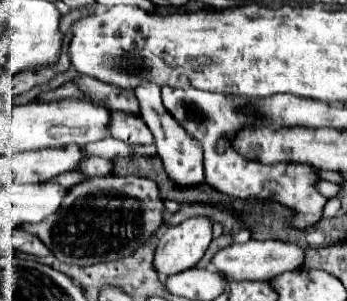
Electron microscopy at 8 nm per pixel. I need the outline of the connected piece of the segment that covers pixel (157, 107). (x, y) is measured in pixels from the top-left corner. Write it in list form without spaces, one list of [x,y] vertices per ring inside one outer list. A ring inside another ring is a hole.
[[[141,83],[133,93],[139,99],[141,117],[143,117],[143,121],[147,123],[147,127],[151,129],[151,133],[155,137],[159,157],[163,159],[165,171],[169,173],[173,183],[177,183],[179,187],[199,185],[203,181],[203,149],[199,147],[199,143],[195,143],[195,139],[191,139],[187,135],[187,131],[183,131],[183,127],[179,127],[179,123],[175,123],[173,115],[163,107],[161,87],[155,85],[155,83]]]

